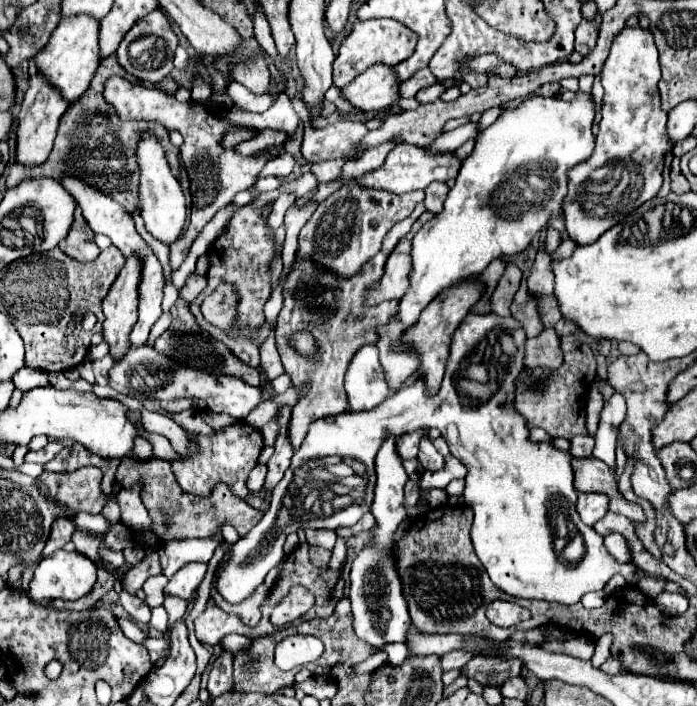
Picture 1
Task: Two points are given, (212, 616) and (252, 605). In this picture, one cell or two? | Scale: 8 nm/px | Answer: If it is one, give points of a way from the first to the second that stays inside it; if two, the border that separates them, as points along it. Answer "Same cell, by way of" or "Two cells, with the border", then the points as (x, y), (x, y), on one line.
Two cells, with the border (210, 600), (216, 603), (222, 611), (238, 615), (250, 627), (256, 627), (259, 624), (262, 619), (262, 612)

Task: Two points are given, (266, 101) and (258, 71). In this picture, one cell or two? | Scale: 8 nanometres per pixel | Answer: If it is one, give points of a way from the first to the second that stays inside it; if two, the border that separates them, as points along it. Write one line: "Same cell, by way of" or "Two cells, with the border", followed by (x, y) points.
Two cells, with the border (234, 81), (243, 84), (251, 92), (257, 94), (258, 96), (260, 94), (270, 93)

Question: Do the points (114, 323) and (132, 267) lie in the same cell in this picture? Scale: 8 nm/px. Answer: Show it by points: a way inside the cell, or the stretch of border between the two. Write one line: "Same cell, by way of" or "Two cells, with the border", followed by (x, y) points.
Same cell, by way of (123, 295)

